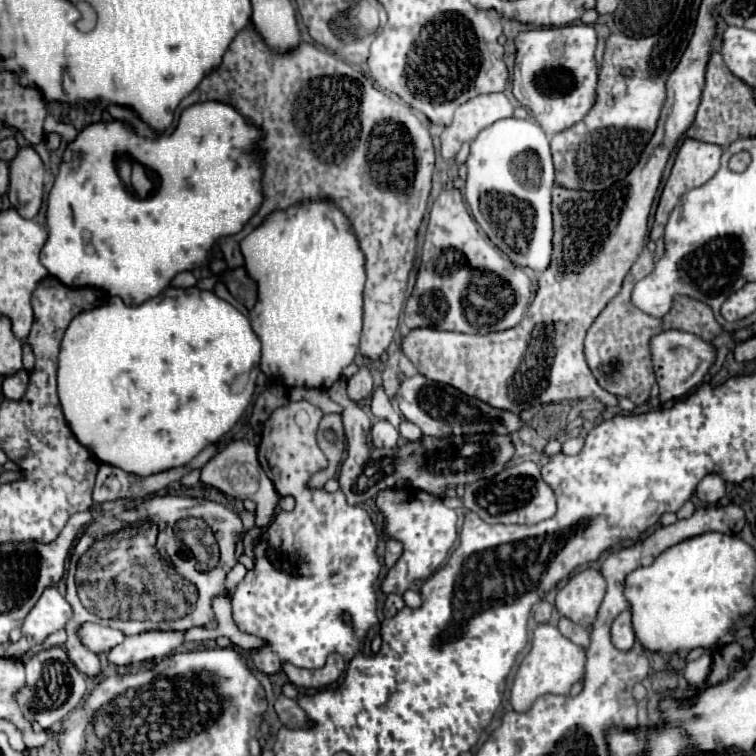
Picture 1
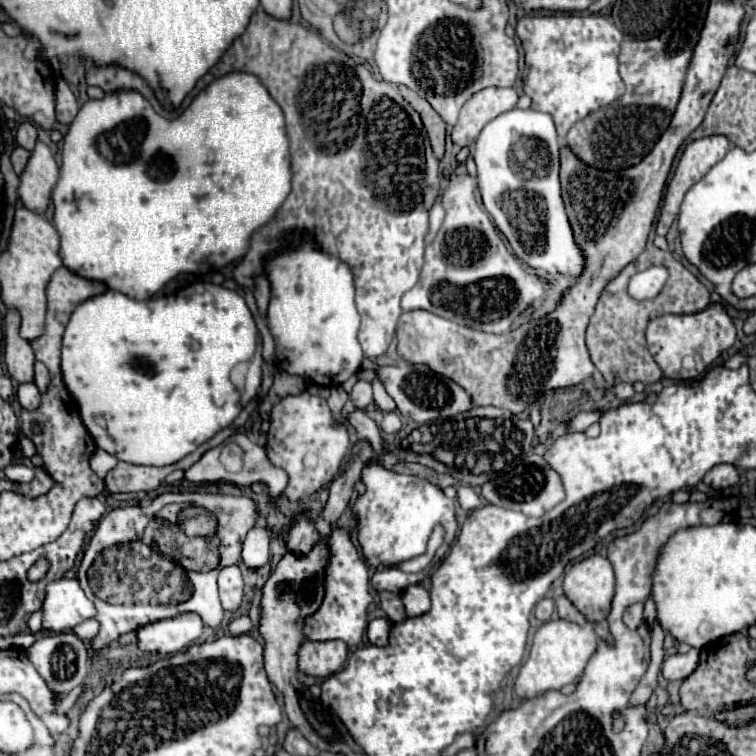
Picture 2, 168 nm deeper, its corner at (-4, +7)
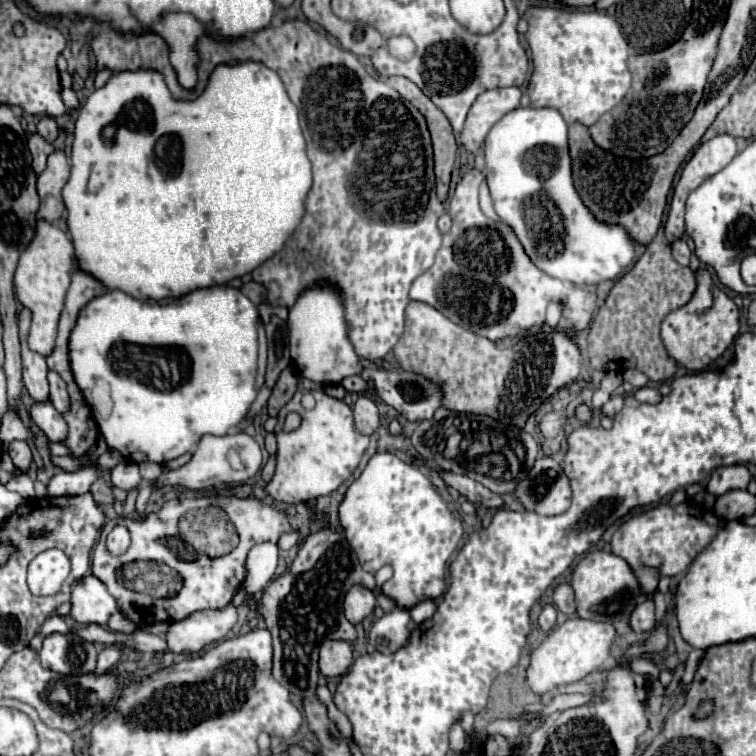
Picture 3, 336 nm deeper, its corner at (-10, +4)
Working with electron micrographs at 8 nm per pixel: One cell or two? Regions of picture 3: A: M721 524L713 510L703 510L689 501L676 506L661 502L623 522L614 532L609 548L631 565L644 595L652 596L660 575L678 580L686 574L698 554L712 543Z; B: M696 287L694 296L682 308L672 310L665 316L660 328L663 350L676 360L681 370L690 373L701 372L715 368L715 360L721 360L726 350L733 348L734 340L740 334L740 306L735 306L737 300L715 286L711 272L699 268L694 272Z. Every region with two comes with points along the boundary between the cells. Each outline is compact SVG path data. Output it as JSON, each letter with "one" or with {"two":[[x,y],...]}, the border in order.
{"A":"one","B":"one"}

